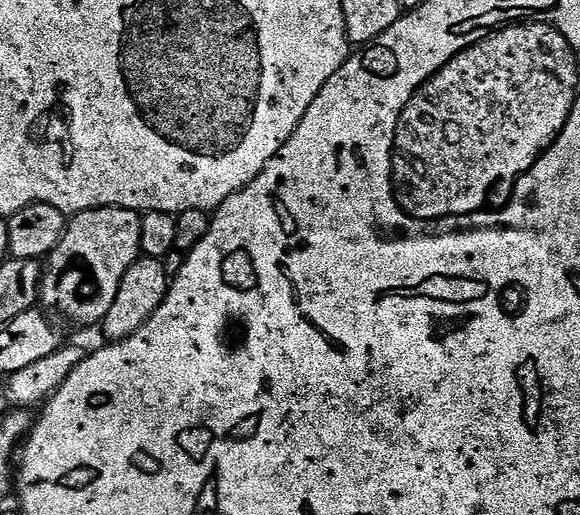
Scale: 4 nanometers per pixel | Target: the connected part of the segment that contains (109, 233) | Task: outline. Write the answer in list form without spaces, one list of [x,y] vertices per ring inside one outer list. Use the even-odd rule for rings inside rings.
[[[104,206],[98,210],[84,210],[82,214],[72,215],[66,225],[63,240],[51,251],[43,270],[43,285],[40,297],[46,311],[58,310],[69,322],[77,326],[93,326],[104,323],[111,304],[115,304],[115,292],[131,264],[141,254],[142,215],[136,210],[125,210],[121,206]]]

